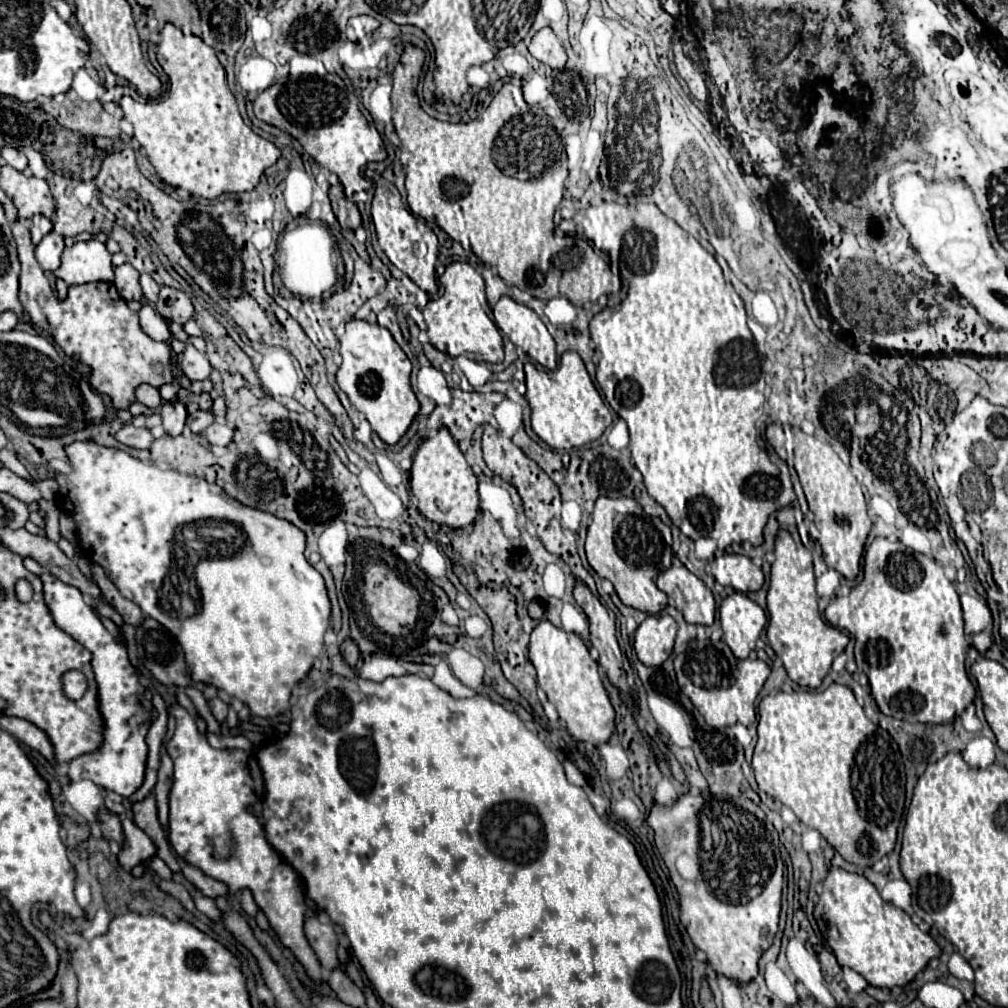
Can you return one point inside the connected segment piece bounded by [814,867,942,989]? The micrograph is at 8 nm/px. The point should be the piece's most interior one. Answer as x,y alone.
879,941

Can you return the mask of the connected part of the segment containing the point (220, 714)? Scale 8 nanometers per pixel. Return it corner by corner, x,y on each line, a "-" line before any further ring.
212,699
210,703
210,709
212,709
212,715
218,719
218,723
224,723
226,721
226,713
228,713
228,705
222,701
222,699

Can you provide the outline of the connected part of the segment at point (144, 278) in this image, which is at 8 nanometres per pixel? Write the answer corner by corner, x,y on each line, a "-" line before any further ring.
142,273
142,275
140,275
140,285
142,285
142,291
144,291
146,301
156,303
156,299
158,299
158,291
160,291
160,285
158,285
148,273

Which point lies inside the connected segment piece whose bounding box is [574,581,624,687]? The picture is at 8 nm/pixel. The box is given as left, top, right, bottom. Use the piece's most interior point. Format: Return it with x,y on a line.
602,633

